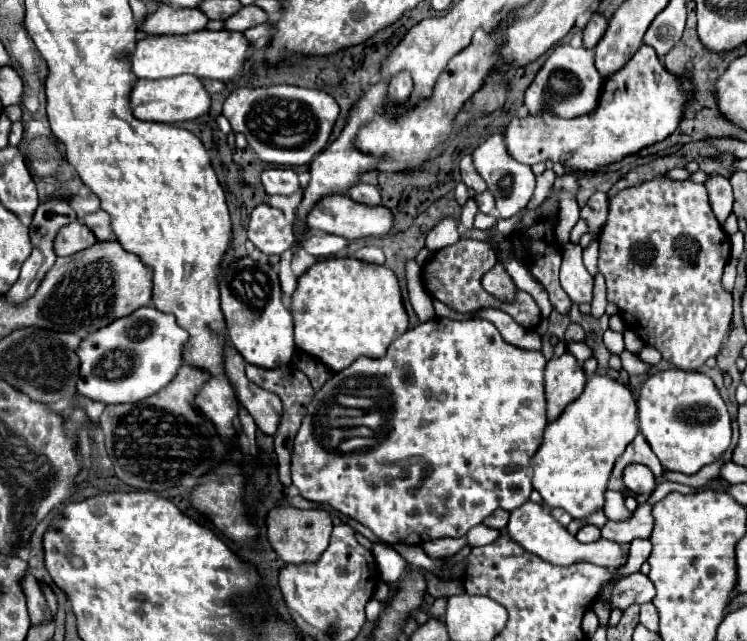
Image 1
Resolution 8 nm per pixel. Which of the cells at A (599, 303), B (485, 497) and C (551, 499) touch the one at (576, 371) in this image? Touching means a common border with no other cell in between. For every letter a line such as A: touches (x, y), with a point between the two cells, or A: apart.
A: apart
B: touches (544, 393)
C: touches (570, 403)

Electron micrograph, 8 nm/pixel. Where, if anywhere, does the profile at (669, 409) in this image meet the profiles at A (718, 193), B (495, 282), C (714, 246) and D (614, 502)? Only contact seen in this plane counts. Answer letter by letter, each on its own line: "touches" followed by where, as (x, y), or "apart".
A: apart
B: apart
C: touches (686, 369)
D: apart

